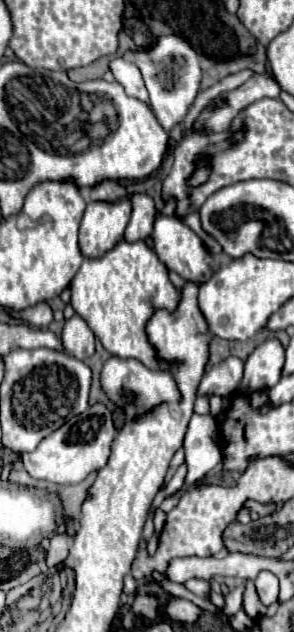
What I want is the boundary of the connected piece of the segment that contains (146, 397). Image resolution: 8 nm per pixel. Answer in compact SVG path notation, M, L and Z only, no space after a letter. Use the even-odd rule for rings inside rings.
M110 358L102 370L102 388L106 390L110 400L124 410L126 420L134 420L138 414L148 412L154 404L172 404L174 400L178 400L178 388L174 384L172 374L166 370L150 370L138 360Z

